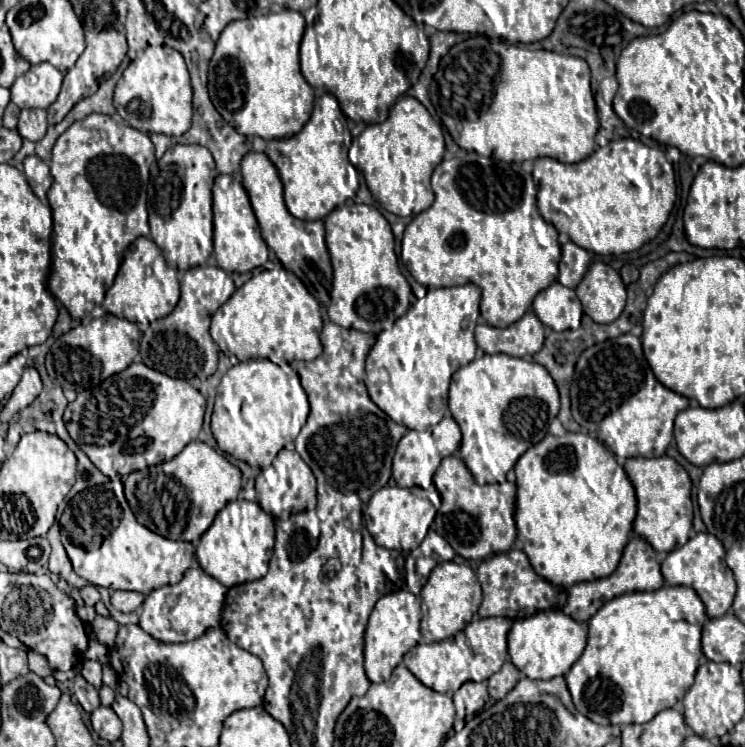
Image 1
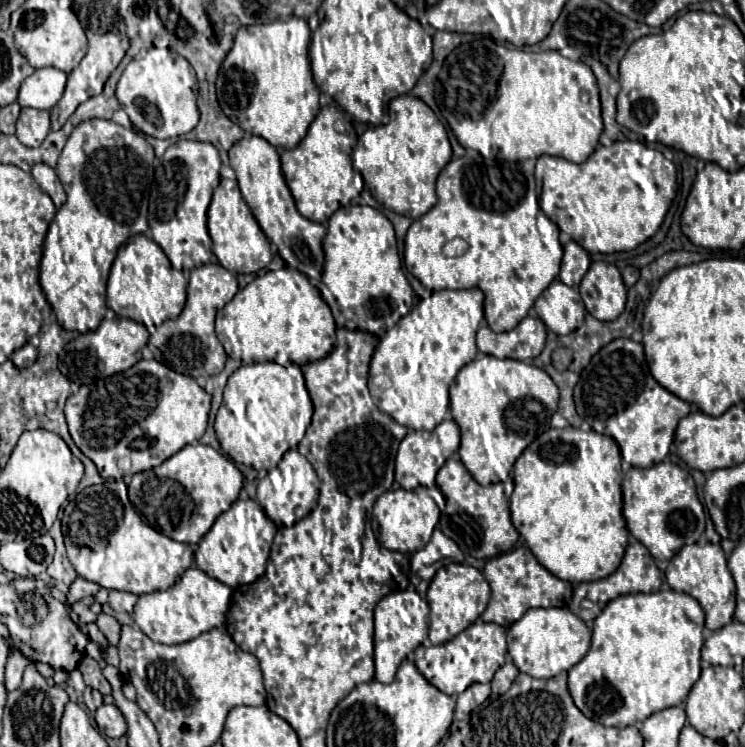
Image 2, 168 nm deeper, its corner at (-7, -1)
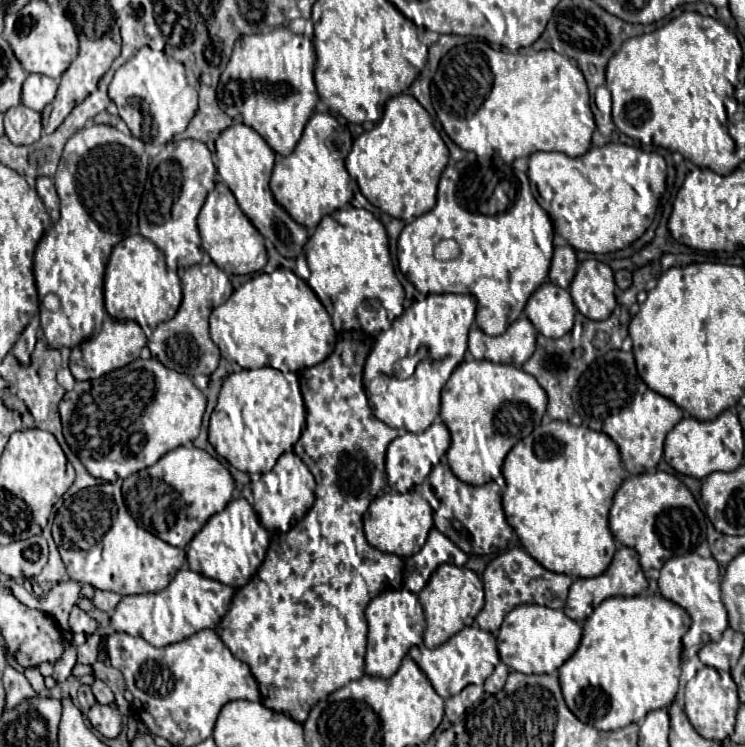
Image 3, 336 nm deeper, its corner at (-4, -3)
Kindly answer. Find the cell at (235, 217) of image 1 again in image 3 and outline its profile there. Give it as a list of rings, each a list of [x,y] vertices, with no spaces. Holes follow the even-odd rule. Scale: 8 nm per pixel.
[[[218,182],[214,190],[208,194],[200,214],[198,214],[198,228],[202,236],[202,250],[208,252],[212,262],[228,270],[232,274],[252,274],[266,266],[266,246],[260,232],[252,226],[252,222],[240,210],[234,194],[224,182]]]

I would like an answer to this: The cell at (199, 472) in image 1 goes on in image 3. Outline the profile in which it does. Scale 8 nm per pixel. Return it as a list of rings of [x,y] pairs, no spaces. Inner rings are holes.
[[[180,446],[164,454],[154,466],[128,476],[122,484],[126,506],[134,520],[164,542],[186,548],[210,516],[230,502],[234,478],[220,460],[200,448]]]

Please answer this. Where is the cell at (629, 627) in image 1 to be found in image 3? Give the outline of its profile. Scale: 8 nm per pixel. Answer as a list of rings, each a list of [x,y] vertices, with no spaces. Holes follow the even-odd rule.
[[[656,594],[652,598],[608,598],[584,624],[580,648],[562,664],[560,686],[568,708],[584,722],[598,730],[618,730],[642,720],[648,712],[668,708],[678,692],[682,674],[682,636],[690,628],[690,616],[678,604]]]

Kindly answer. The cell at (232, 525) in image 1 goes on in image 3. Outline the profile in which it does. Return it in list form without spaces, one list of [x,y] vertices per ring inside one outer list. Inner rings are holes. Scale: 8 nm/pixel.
[[[238,498],[228,502],[228,506],[214,514],[206,526],[194,536],[188,548],[188,566],[190,570],[204,574],[222,584],[242,588],[260,568],[266,550],[268,550],[268,530],[260,524],[254,508],[246,502],[246,498]]]

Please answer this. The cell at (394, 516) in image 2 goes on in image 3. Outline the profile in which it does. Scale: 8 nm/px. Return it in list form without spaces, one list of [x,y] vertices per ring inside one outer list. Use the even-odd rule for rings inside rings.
[[[386,492],[386,494],[376,496],[374,502],[370,504],[364,516],[364,534],[366,534],[366,540],[374,548],[396,554],[400,558],[408,558],[424,546],[424,540],[434,524],[432,516],[434,516],[434,510],[422,498],[422,494],[418,494],[418,492],[406,492],[406,494]]]

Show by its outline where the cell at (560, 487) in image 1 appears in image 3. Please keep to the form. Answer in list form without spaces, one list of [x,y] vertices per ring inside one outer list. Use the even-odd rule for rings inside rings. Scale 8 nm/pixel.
[[[552,420],[550,424],[534,428],[534,432],[520,440],[504,460],[502,474],[506,478],[506,490],[502,494],[502,506],[506,520],[518,534],[526,552],[550,572],[560,572],[572,578],[600,576],[600,572],[608,570],[608,564],[616,554],[614,536],[608,526],[608,512],[614,492],[622,482],[620,472],[620,452],[608,434],[590,430],[588,426],[572,426],[568,422]]]

